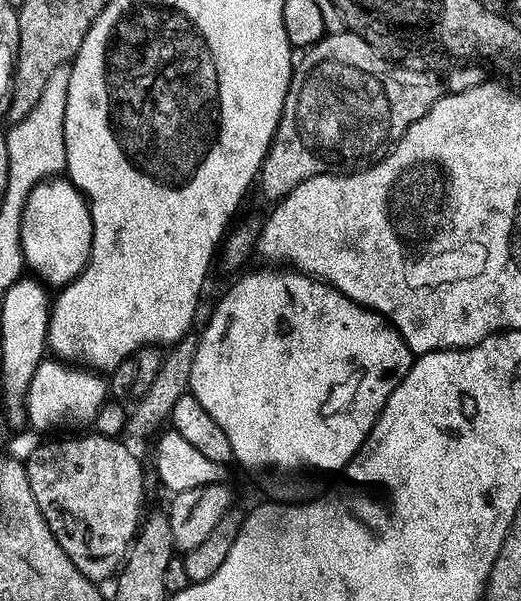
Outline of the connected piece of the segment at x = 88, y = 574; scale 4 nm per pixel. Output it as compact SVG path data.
M93 432L45 442L35 447L24 463L31 496L35 496L43 520L47 520L55 540L59 540L59 548L71 556L71 564L75 564L87 580L105 584L120 571L142 525L145 470L132 450L134 447L120 437L89 433Z

